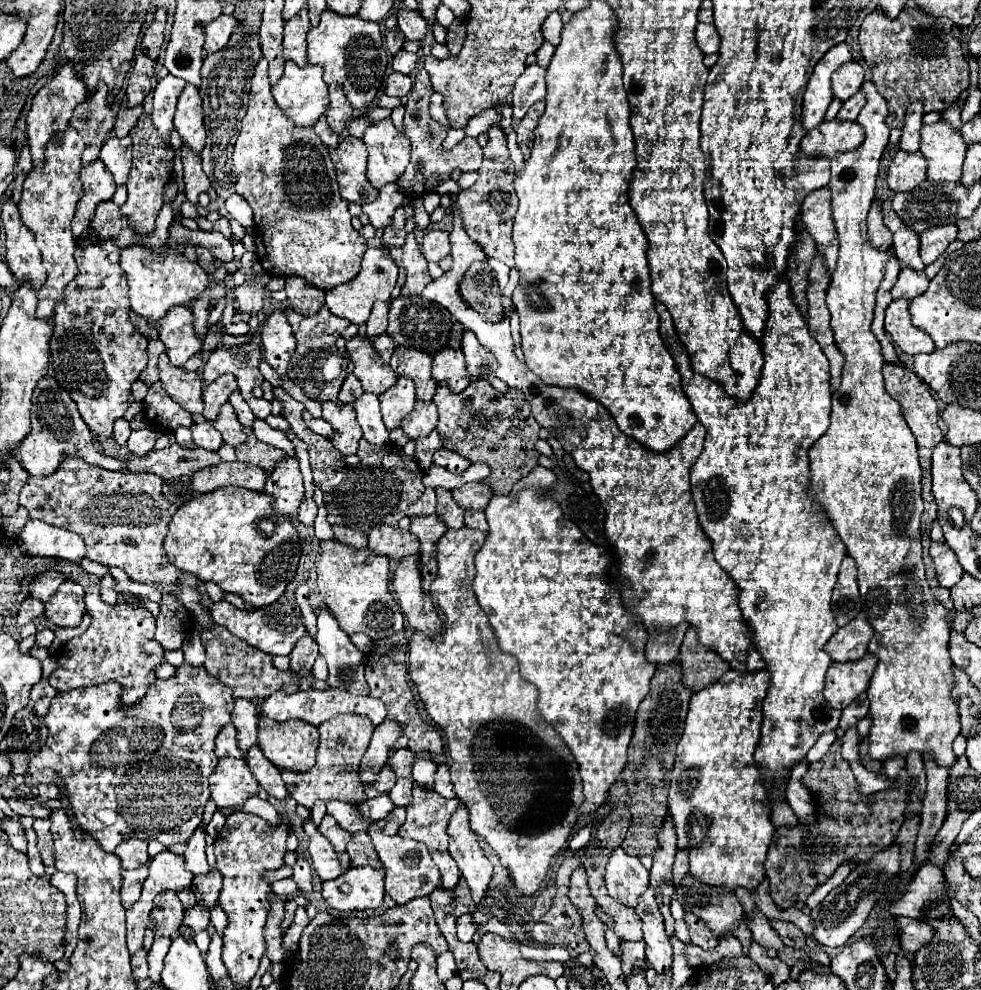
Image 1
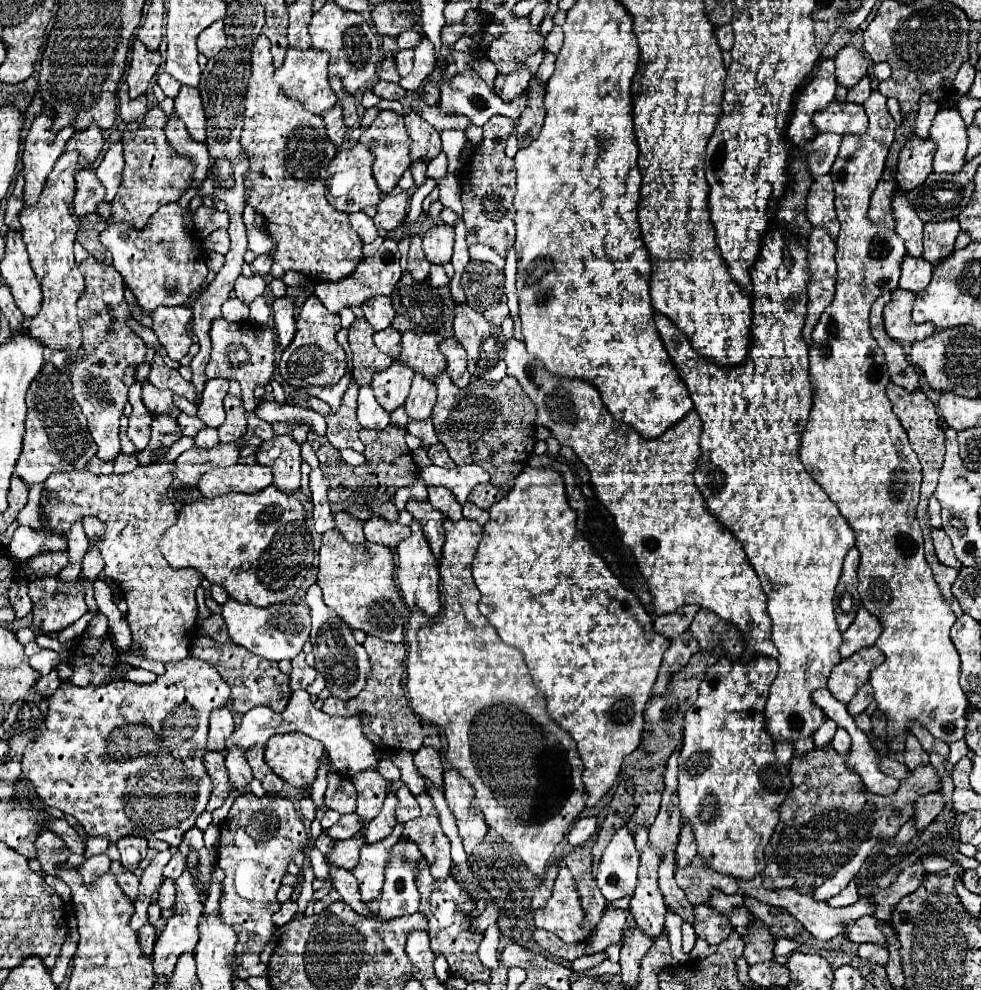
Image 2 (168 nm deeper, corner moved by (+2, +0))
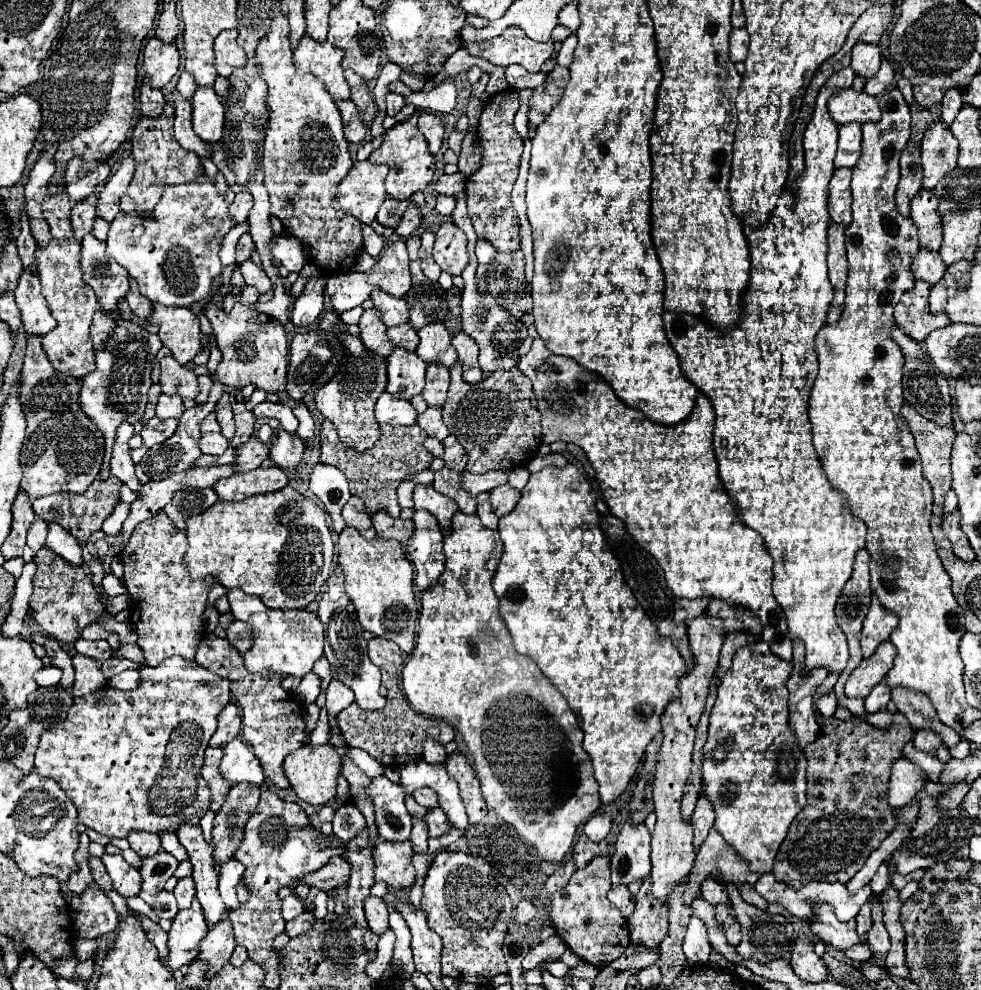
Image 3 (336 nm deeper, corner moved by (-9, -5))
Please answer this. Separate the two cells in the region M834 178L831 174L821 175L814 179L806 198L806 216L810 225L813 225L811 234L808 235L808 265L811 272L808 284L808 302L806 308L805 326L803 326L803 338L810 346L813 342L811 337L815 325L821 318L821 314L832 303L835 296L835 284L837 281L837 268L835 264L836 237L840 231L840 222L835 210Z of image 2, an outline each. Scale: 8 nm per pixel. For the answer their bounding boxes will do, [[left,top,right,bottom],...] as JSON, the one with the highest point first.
[[806,174,840,240],[803,227,837,346]]

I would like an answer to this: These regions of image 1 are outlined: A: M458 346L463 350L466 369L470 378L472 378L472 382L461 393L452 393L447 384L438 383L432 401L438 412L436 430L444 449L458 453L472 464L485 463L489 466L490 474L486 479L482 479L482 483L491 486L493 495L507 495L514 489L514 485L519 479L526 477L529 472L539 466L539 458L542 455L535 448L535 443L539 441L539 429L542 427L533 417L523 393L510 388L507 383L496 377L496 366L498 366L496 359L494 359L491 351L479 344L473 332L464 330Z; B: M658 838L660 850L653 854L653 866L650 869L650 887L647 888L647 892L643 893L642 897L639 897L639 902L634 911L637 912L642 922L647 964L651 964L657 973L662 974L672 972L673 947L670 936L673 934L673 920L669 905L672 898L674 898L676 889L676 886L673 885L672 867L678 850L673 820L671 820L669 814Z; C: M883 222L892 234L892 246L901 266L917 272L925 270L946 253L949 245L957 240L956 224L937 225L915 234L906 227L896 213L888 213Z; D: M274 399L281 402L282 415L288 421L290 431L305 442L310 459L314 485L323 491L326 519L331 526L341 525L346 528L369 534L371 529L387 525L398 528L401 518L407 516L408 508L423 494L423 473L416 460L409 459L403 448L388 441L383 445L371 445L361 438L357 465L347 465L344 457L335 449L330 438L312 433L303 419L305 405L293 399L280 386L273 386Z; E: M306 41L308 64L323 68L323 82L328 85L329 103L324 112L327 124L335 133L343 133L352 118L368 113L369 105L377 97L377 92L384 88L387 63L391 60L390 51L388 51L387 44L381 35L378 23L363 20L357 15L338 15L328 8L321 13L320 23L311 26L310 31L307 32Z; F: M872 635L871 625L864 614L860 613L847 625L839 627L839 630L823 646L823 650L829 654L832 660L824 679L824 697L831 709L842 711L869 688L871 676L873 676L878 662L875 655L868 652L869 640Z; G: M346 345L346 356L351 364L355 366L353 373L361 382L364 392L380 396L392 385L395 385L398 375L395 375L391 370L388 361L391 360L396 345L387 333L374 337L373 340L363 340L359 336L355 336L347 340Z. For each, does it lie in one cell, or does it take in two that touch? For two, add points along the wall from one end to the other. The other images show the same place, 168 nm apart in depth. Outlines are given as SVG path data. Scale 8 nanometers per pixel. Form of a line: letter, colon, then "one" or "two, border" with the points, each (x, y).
A: two, border (472, 380), (482, 378), (496, 392), (500, 393), (505, 392), (509, 387)
B: two, border (650, 886), (659, 907), (665, 932), (669, 936)
C: two, border (920, 234), (918, 237), (918, 252), (920, 260), (925, 266)
D: one
E: two, border (328, 85), (334, 83), (342, 90), (355, 115)
F: two, border (867, 652), (857, 660), (832, 662)
G: two, border (370, 340), (374, 350), (387, 362)

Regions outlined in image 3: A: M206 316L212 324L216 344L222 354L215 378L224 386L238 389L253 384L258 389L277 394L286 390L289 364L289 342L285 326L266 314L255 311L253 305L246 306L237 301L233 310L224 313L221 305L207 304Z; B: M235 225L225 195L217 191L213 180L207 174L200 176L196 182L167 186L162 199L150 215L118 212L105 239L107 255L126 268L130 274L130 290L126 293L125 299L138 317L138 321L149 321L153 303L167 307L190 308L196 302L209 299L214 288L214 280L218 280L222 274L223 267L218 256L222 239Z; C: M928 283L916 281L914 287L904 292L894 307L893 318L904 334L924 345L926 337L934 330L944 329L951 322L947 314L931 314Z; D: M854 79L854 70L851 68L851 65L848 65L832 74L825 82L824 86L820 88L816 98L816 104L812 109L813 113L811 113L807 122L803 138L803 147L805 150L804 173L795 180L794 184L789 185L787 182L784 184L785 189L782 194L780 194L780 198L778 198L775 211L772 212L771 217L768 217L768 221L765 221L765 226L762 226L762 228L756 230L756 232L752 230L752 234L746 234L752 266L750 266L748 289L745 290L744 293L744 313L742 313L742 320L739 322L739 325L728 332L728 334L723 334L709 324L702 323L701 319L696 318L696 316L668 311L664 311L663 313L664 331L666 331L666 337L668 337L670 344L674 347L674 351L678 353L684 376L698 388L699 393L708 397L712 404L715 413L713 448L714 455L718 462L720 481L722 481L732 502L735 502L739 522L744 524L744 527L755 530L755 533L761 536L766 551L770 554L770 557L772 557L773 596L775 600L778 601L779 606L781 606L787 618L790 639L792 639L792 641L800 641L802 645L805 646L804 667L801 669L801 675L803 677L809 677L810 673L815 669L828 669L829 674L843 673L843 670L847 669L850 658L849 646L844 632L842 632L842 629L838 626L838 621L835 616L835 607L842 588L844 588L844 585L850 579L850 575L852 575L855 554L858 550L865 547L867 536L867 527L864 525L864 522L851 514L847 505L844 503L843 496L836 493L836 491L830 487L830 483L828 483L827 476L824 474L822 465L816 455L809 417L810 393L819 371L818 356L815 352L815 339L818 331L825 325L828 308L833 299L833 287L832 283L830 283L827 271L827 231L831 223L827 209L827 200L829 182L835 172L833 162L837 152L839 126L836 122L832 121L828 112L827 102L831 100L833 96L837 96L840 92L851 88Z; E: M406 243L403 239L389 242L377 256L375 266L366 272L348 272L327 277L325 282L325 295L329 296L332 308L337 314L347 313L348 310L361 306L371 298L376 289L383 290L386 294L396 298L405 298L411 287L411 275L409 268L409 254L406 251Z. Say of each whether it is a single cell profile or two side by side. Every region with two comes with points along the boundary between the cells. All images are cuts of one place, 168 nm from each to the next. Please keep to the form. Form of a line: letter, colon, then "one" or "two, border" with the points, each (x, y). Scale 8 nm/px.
A: one
B: two, border (130, 277), (136, 282), (139, 291), (153, 302)
C: one
D: one
E: one

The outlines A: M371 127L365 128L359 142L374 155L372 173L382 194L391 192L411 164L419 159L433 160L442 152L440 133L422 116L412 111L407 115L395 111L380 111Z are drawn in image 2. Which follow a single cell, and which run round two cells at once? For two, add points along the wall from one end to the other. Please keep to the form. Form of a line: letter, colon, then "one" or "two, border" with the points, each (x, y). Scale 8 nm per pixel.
A: two, border (404, 116), (404, 124), (409, 137), (409, 157), (412, 161)

